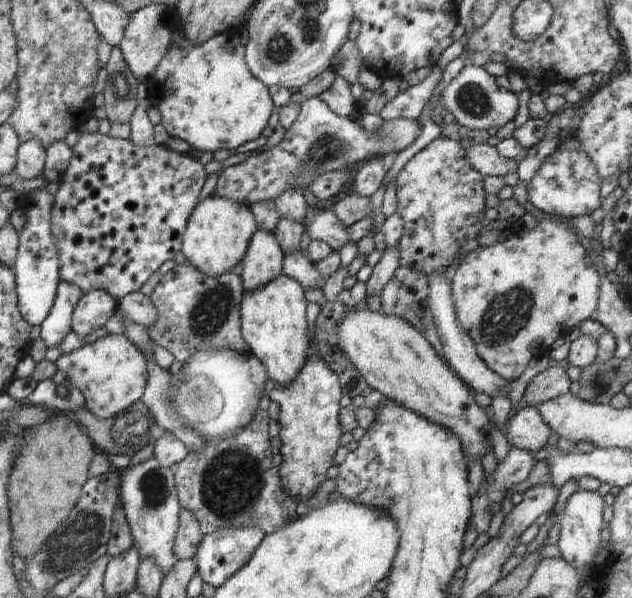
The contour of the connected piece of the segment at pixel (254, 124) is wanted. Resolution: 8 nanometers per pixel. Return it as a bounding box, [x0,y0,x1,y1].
[147,29,273,153]

